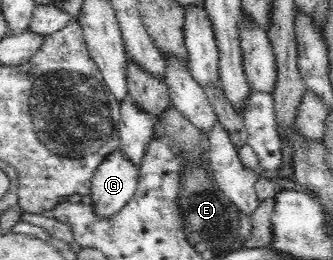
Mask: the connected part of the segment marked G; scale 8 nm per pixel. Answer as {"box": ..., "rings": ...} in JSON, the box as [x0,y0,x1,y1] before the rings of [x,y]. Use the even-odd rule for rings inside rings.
{"box":[91,148,139,219],"rings":[[[118,148],[95,170],[91,180],[92,208],[101,219],[111,219],[134,196],[139,168]]]}

